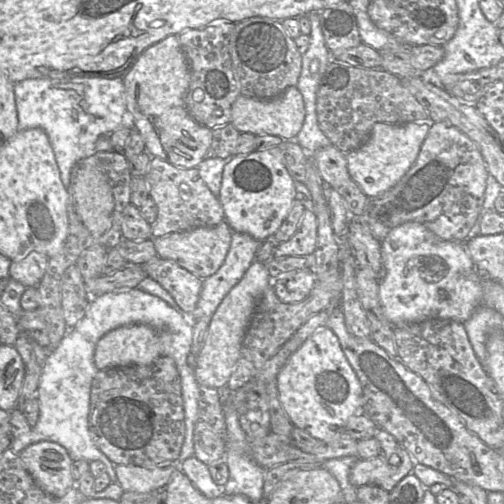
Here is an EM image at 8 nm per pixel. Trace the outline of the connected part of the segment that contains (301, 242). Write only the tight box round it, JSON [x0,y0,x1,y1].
[273,210,317,257]

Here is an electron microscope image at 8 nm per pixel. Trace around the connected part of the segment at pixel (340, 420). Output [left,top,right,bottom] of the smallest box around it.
[276,327,362,441]

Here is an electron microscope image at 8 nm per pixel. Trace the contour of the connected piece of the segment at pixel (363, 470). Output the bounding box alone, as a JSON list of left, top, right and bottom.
[350,443,415,492]

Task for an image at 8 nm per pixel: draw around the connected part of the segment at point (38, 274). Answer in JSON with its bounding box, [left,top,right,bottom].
[9,251,49,288]

